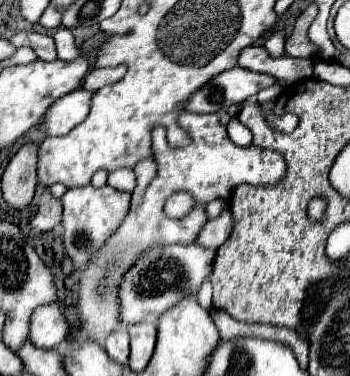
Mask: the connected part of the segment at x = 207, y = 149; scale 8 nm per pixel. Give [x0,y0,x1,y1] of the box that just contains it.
[80,111,286,341]

